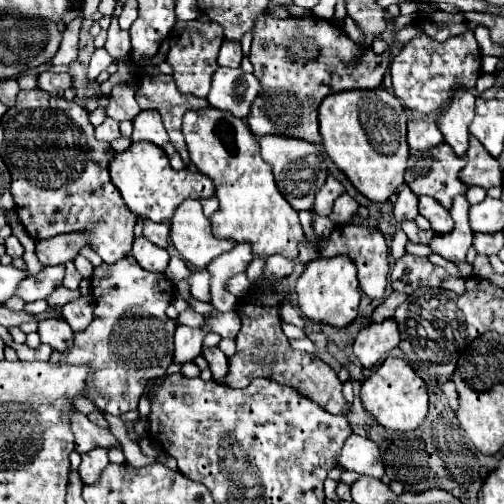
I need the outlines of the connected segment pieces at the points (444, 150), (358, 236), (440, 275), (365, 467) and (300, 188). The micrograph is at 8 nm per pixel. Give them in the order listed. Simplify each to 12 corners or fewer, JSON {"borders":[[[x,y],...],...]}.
{"borders":[[[447,142],[411,154],[405,182],[445,208],[467,186]],[[337,226],[319,244],[323,258],[345,254],[361,290],[387,288],[387,244],[377,228]],[[405,254],[391,286],[413,294],[421,286],[463,292],[463,280],[427,256]],[[351,434],[339,464],[357,474],[381,478],[379,446]],[[263,136],[261,158],[299,212],[327,178],[323,152],[305,140]]]}

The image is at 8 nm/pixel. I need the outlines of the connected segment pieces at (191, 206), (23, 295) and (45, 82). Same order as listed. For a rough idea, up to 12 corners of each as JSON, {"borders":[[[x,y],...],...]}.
{"borders":[[[199,200],[171,218],[181,260],[205,268],[235,244],[211,234]],[[45,266],[15,290],[23,302],[47,298],[65,276],[65,266]],[[43,72],[39,88],[57,94],[73,86],[71,74]]]}

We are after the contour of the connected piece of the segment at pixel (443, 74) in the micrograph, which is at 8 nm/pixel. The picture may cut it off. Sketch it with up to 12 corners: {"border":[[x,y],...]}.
{"border":[[473,32],[417,36],[391,62],[393,92],[431,114],[473,88]]}

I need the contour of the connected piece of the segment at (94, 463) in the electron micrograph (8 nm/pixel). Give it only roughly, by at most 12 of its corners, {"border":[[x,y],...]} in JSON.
{"border":[[105,448],[81,454],[83,484],[97,482],[109,464]]}

